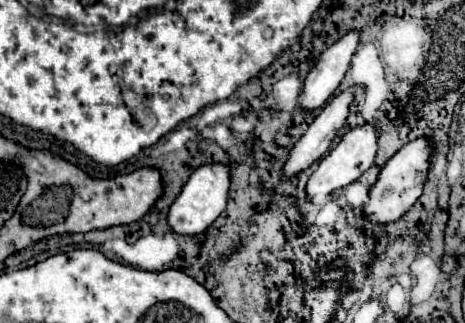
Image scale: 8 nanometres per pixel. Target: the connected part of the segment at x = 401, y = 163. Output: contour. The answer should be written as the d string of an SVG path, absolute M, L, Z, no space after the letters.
M418 138L414 142L408 142L402 150L398 150L380 170L376 182L370 188L368 200L364 204L364 216L372 224L392 224L398 222L410 208L412 204L420 198L422 186L426 182L428 174L428 156L432 152L430 140L428 138Z

